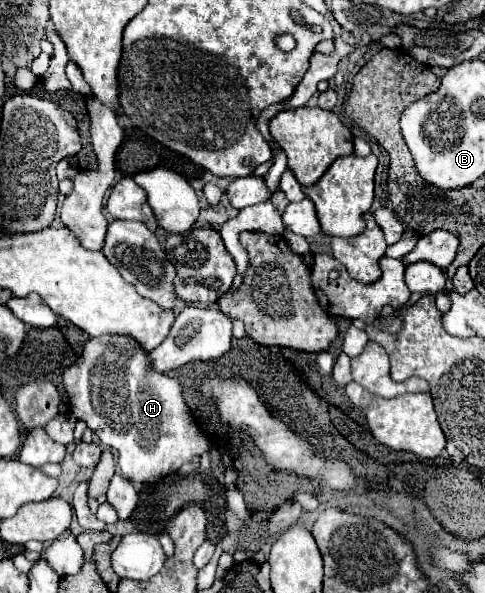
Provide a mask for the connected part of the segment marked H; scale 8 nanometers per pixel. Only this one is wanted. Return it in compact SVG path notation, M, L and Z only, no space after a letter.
M102 336L100 340L88 340L80 358L64 370L64 388L72 404L72 414L84 420L88 428L98 434L102 444L118 450L118 464L124 478L136 482L154 482L180 470L186 462L208 450L208 438L198 430L182 398L180 382L158 372L148 372L146 360L148 354L142 352L134 340L126 340L124 336Z

